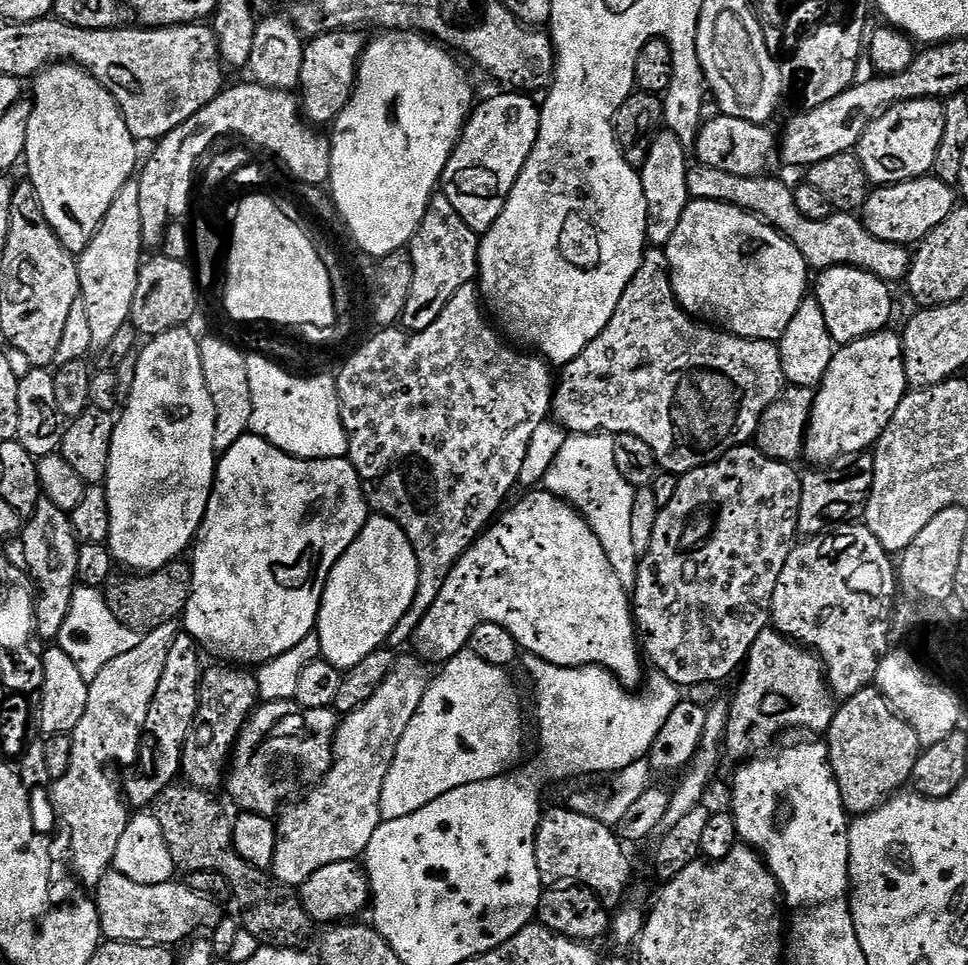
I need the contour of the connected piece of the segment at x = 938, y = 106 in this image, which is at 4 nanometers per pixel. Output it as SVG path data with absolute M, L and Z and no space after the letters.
M936 98L907 100L905 104L896 104L878 122L866 130L863 142L873 152L881 155L884 166L897 172L901 178L927 176L944 148L944 131L948 122L945 105Z

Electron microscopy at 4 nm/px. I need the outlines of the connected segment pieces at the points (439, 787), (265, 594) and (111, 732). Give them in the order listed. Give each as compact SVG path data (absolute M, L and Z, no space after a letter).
M472 651L460 652L445 663L448 665L444 668L444 677L427 687L419 712L407 724L402 738L397 742L380 800L383 821L412 814L458 786L502 776L525 758L526 751L519 746L510 718L511 704L516 700L514 694L510 694L512 690L508 690L508 682L503 682L510 674Z
M242 435L235 442L227 445L228 453L225 456L223 453L216 465L216 486L212 490L212 501L208 504L208 512L204 515L202 532L204 556L208 559L208 565L204 568L204 581L201 584L199 581L194 596L195 599L200 599L196 612L204 619L205 634L214 643L221 644L226 651L233 652L238 659L245 660L248 664L264 666L280 655L293 650L303 639L317 631L316 623L319 622L320 616L322 620L322 609L326 604L328 581L332 578L332 572L337 562L348 552L348 548L360 537L360 531L370 519L370 513L368 513L368 500L364 497L364 484L360 481L360 472L351 464L351 459L343 456L305 458L277 446L267 435L252 435Z
M176 620L161 623L134 650L118 656L91 679L87 710L72 733L74 744L68 762L87 761L88 766L104 768L108 761L124 757L139 744L167 668L169 650L182 628L179 624Z

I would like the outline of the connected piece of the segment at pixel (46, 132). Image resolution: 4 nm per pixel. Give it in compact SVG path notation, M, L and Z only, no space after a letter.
M74 62L55 63L35 77L33 99L41 120L38 128L29 133L24 160L28 162L29 181L36 191L41 212L48 221L61 226L70 216L85 236L92 236L104 223L122 189L135 177L142 156L115 96L81 68Z

